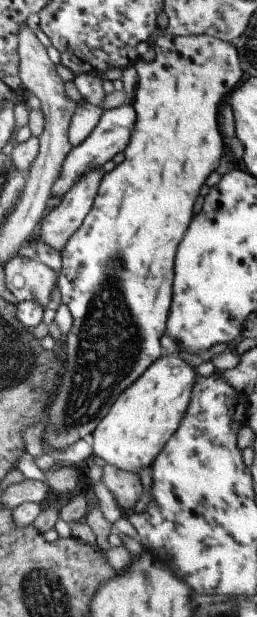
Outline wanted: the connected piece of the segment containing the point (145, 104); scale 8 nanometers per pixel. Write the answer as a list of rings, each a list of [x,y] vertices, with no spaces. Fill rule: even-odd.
[[[164,30],[159,32],[153,40],[154,58],[151,62],[143,62],[137,59],[135,62],[135,72],[137,72],[136,85],[132,94],[131,105],[134,110],[135,128],[131,132],[131,140],[127,144],[125,150],[125,158],[121,164],[116,164],[109,172],[103,172],[101,180],[99,180],[98,190],[95,193],[91,208],[87,212],[87,216],[83,219],[83,224],[79,226],[77,232],[73,232],[73,236],[69,236],[69,240],[61,252],[61,268],[59,268],[57,288],[61,294],[61,303],[65,304],[72,318],[71,330],[67,333],[65,340],[65,362],[63,362],[63,374],[61,374],[61,382],[57,386],[57,392],[53,394],[53,398],[49,400],[47,406],[47,418],[43,422],[43,430],[40,440],[47,448],[53,450],[63,450],[65,446],[83,439],[83,436],[90,435],[99,421],[107,414],[108,408],[117,400],[119,392],[123,392],[131,382],[135,382],[139,376],[143,374],[143,370],[154,360],[159,358],[160,348],[159,338],[165,332],[165,319],[169,304],[171,304],[171,278],[173,278],[173,252],[191,220],[191,208],[193,202],[197,198],[197,192],[203,184],[203,180],[215,170],[219,156],[221,156],[221,138],[217,132],[217,122],[215,122],[215,114],[217,114],[217,106],[221,102],[221,96],[231,90],[237,80],[241,78],[241,70],[239,70],[239,60],[237,60],[238,52],[233,42],[217,40],[211,36],[171,36]]]

